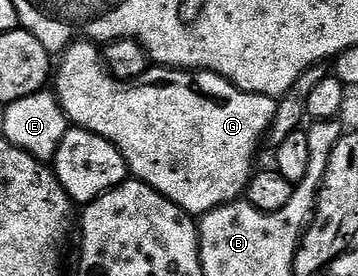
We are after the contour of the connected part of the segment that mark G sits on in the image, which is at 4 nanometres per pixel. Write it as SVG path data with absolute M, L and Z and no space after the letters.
M90 41L71 44L66 51L62 52L60 59L63 60L60 63L58 60L57 70L53 75L53 91L68 120L74 126L105 137L105 141L109 141L121 153L121 157L127 163L128 172L139 182L149 185L154 191L161 193L169 201L176 203L182 211L186 211L192 217L202 217L207 212L222 207L224 203L236 202L246 192L247 182L250 181L253 168L256 166L256 164L254 165L255 154L259 151L259 142L264 142L265 136L271 127L271 122L275 117L276 100L269 98L268 95L254 95L248 91L237 89L229 80L222 79L220 75L214 75L211 71L168 69L158 65L152 66L151 70L146 71L134 83L120 83L111 75L110 71L104 68L100 48Z

